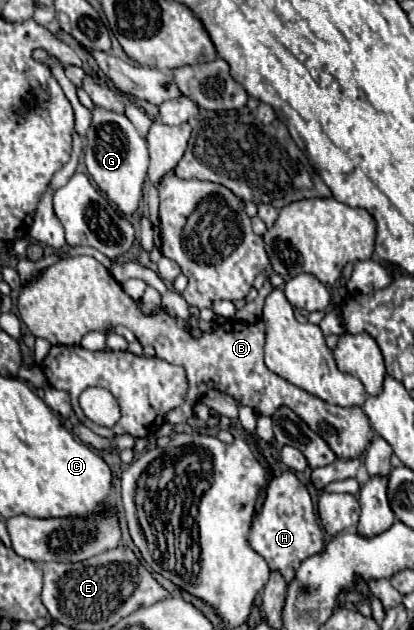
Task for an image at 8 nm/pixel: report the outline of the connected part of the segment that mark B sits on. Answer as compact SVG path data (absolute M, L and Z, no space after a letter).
M92 256L66 258L42 272L42 276L26 284L20 298L18 310L22 322L30 328L34 336L46 338L50 344L80 344L82 336L96 330L108 332L114 326L126 326L140 340L142 346L152 346L156 358L170 364L182 366L188 378L186 402L180 408L168 412L166 422L180 424L188 420L188 408L208 390L216 388L236 402L252 406L258 414L272 416L280 406L292 408L322 440L332 448L332 452L342 460L352 460L364 454L372 440L370 420L358 406L342 408L308 394L306 390L286 382L278 374L270 372L264 364L264 324L258 320L254 324L226 322L214 332L204 332L202 338L190 336L184 328L178 328L164 310L156 314L144 314L140 304L134 302L122 286L108 274L108 270Z

